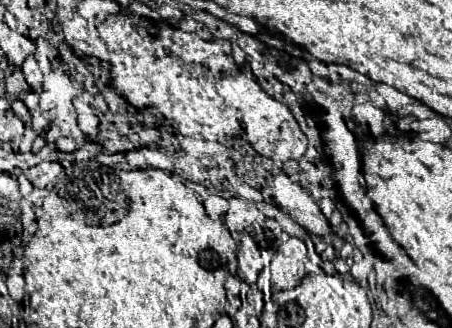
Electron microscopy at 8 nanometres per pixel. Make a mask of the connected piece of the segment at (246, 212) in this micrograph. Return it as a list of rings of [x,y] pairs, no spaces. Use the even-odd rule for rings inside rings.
[[[233,196],[229,198],[229,208],[225,212],[225,226],[229,230],[235,230],[235,232],[241,232],[247,224],[251,224],[253,220],[257,218],[257,208],[243,202],[241,198]]]

